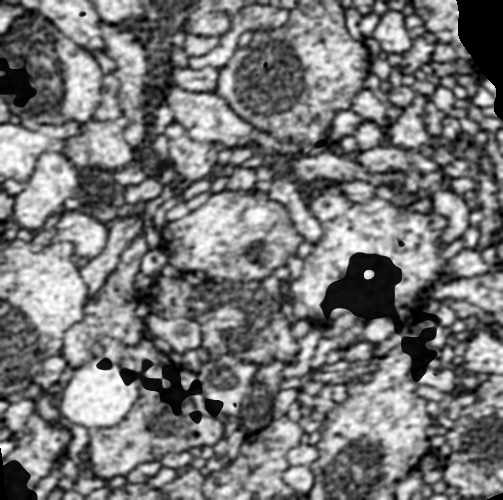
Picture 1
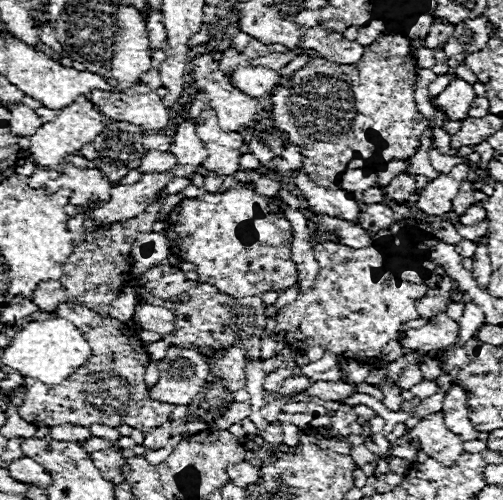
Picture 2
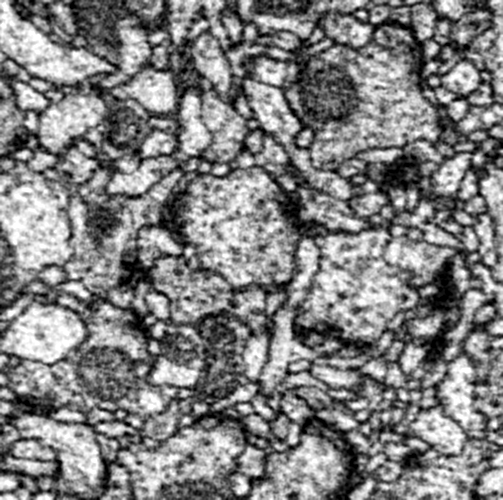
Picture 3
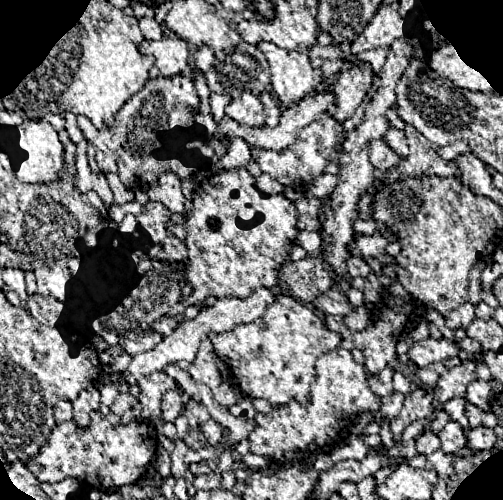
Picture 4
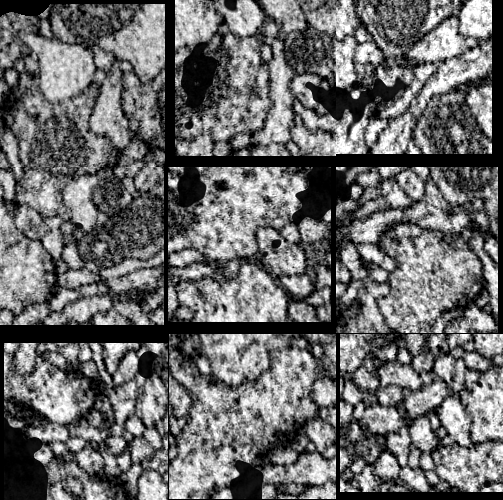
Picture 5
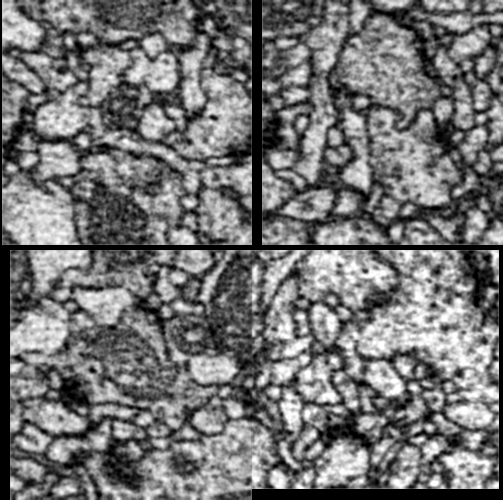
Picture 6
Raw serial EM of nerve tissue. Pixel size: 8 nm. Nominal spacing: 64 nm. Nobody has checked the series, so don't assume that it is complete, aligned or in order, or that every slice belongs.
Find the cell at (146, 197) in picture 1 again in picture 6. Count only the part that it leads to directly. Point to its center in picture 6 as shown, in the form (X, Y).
(154, 125)

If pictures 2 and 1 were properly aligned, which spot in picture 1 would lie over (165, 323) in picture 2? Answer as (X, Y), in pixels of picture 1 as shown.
(187, 334)

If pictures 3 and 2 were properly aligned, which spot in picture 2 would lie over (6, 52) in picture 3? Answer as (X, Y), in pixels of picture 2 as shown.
(0, 69)

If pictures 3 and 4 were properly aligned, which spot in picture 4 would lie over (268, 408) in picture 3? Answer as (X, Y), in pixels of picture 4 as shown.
(132, 376)

